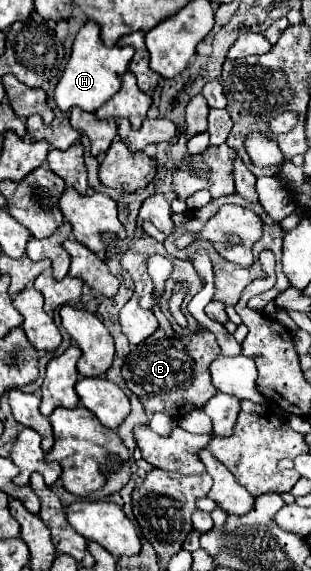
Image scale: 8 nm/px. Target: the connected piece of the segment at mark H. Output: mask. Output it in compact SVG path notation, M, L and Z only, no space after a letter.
M86 22L80 32L76 34L72 56L68 60L68 66L54 90L54 102L62 112L70 112L72 108L82 108L84 112L96 112L108 98L112 98L120 90L122 74L128 70L128 64L134 56L132 46L124 48L106 48L100 40L100 28L96 22Z

